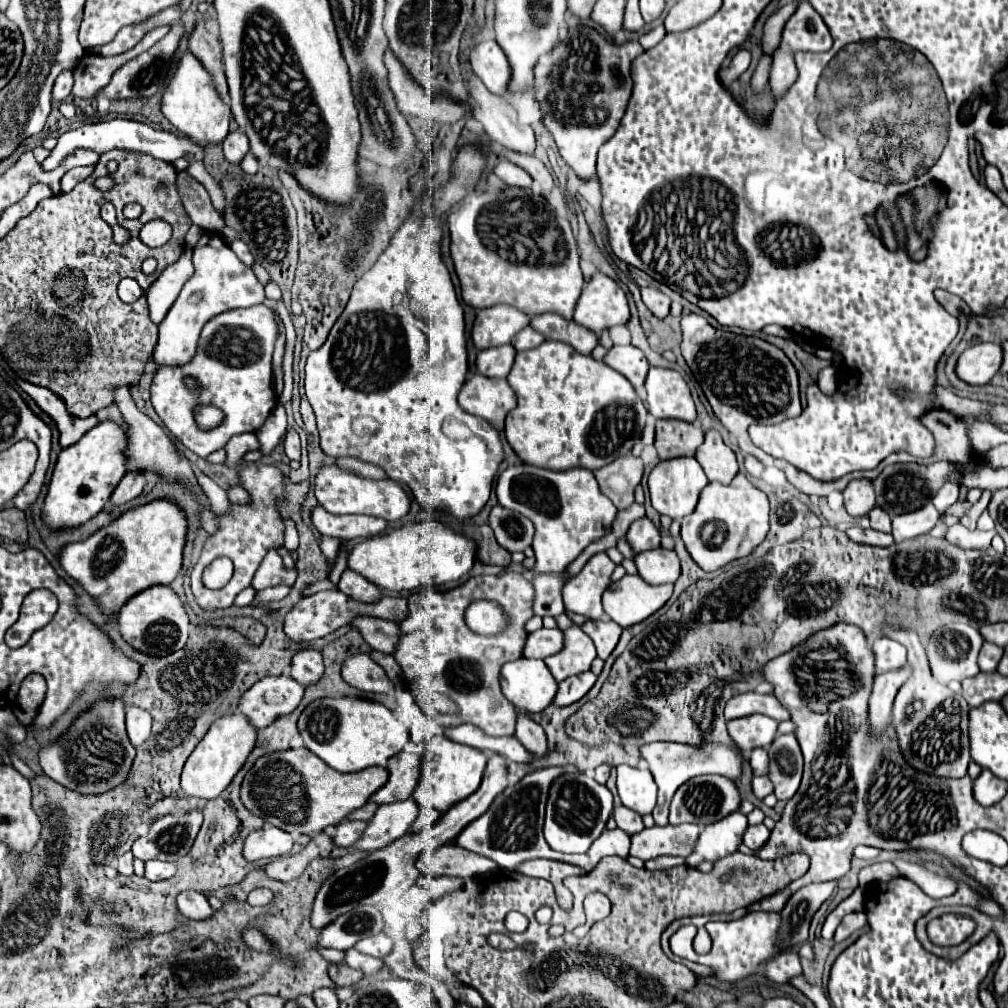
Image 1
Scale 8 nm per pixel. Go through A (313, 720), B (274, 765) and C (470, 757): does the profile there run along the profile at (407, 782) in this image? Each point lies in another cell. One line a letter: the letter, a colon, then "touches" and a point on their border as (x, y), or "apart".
A: touches (392, 757)
B: touches (383, 784)
C: touches (419, 775)

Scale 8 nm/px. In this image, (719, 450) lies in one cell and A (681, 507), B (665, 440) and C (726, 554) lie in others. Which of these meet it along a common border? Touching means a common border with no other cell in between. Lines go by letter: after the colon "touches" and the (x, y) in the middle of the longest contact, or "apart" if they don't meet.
A: touches (701, 467)
B: touches (700, 445)
C: touches (724, 483)

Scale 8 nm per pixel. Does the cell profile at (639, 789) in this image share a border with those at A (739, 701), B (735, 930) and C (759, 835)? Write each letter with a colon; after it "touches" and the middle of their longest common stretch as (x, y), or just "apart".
A: apart
B: apart
C: apart

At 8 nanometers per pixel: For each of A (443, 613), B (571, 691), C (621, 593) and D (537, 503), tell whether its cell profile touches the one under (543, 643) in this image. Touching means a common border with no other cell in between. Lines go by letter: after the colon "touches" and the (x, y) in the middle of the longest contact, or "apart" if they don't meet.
A: touches (524, 644)
B: apart
C: apart
D: apart

